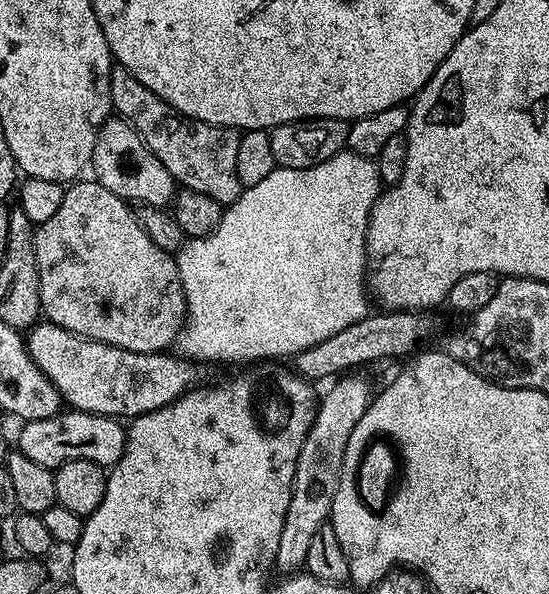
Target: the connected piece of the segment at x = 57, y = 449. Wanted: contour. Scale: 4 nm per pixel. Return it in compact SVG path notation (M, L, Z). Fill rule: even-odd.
M63 410L52 418L27 420L21 425L22 433L16 440L17 451L22 452L32 462L51 470L63 468L73 460L87 460L103 466L113 466L122 460L127 451L128 432L121 428L117 419L97 416L95 412Z

